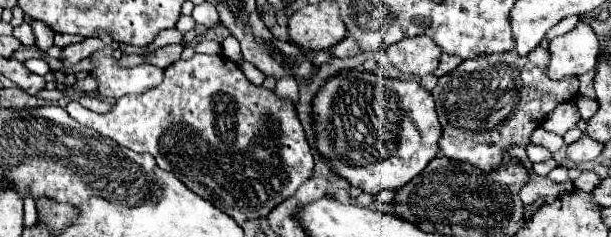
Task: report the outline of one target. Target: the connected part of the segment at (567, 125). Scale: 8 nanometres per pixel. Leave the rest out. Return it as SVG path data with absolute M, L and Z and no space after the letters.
M580 93L574 95L572 99L564 101L558 105L558 109L554 109L554 113L550 113L550 117L546 117L546 121L542 123L542 127L546 131L552 131L556 135L564 135L566 131L570 131L578 121L580 121L580 113L578 107L574 105L574 99L582 97Z

